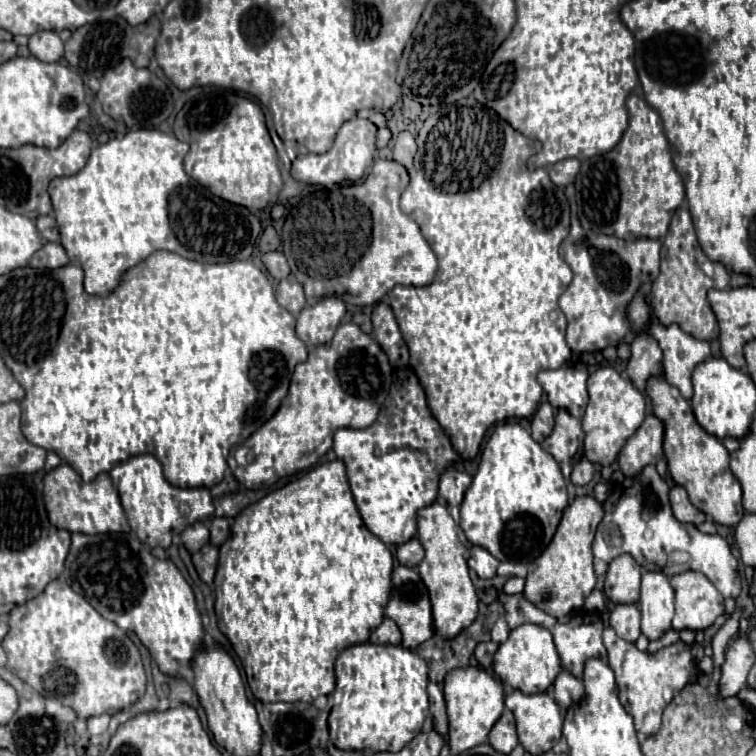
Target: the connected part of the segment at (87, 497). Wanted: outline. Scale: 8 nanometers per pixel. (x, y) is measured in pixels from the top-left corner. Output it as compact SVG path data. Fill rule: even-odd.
M63 463L61 467L49 471L45 475L45 489L43 489L43 499L45 507L49 513L51 525L59 529L67 529L71 533L79 531L85 535L95 535L95 533L117 533L125 531L129 533L129 525L119 501L119 493L115 493L115 487L111 483L111 477L107 473L101 473L97 479L91 483L85 483L79 473Z

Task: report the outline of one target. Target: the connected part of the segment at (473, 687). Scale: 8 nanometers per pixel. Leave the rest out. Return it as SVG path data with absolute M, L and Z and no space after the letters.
M461 667L453 669L445 677L445 701L447 701L447 715L449 715L449 745L451 755L459 755L475 745L487 741L487 735L495 721L501 717L505 705L503 685L497 677L487 673L483 667Z

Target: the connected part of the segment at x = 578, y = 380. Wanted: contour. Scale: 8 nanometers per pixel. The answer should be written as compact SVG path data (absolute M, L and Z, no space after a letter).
M567 361L559 369L541 371L537 381L545 389L549 403L555 409L567 409L573 417L583 419L589 403L587 377L589 371L581 361Z

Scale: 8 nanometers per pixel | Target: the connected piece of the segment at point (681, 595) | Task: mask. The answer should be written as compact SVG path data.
M683 571L671 577L675 589L673 629L703 631L723 613L723 595L699 571Z

